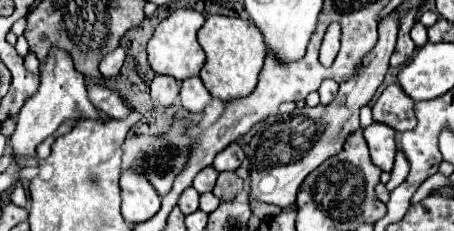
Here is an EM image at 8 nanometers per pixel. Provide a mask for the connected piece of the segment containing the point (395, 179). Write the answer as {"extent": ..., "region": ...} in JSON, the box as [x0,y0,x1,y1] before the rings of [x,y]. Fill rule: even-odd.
{"extent":[386,151,410,191],"region":[[[398,151],[398,155],[396,155],[396,163],[394,163],[394,169],[392,169],[392,173],[390,173],[390,181],[386,183],[386,189],[388,189],[388,191],[394,191],[394,189],[406,179],[408,169],[410,169],[410,167],[408,167],[408,163],[406,163],[404,153]]]}

